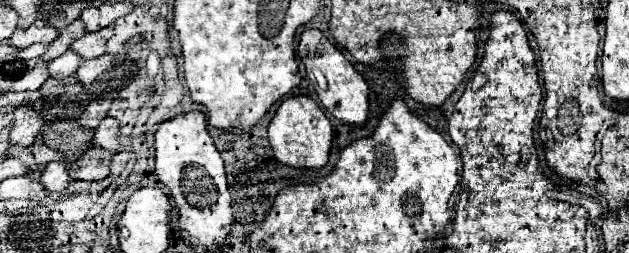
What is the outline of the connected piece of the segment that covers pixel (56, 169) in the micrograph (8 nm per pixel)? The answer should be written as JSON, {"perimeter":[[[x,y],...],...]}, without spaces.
{"perimeter":[[[50,162],[46,166],[46,170],[42,172],[40,182],[44,184],[44,188],[48,192],[60,192],[60,190],[68,188],[68,184],[72,182],[72,178],[70,178],[68,166],[64,162]]]}

